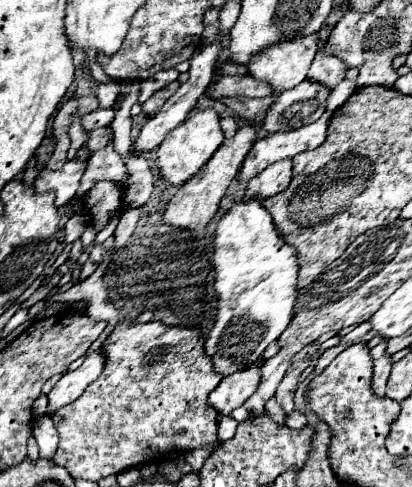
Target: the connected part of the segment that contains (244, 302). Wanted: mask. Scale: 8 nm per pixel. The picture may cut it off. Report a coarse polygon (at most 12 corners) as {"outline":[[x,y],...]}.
{"outline":[[258,200],[218,222],[218,374],[290,324],[296,248]]}

